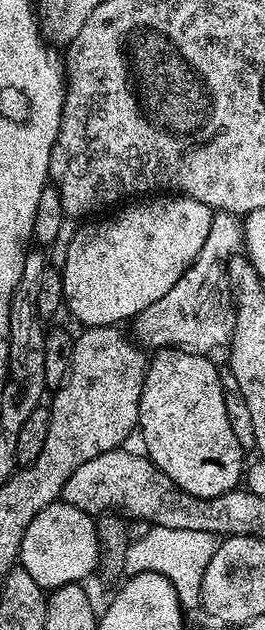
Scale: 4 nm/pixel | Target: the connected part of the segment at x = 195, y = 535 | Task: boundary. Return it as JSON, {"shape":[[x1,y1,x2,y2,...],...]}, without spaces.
{"shape":[[152,526,139,542,129,543,126,552,125,573,141,574,146,571,166,576,178,592,181,606,186,610,200,606,202,577,220,543,219,535,199,531,183,531,180,528]]}

